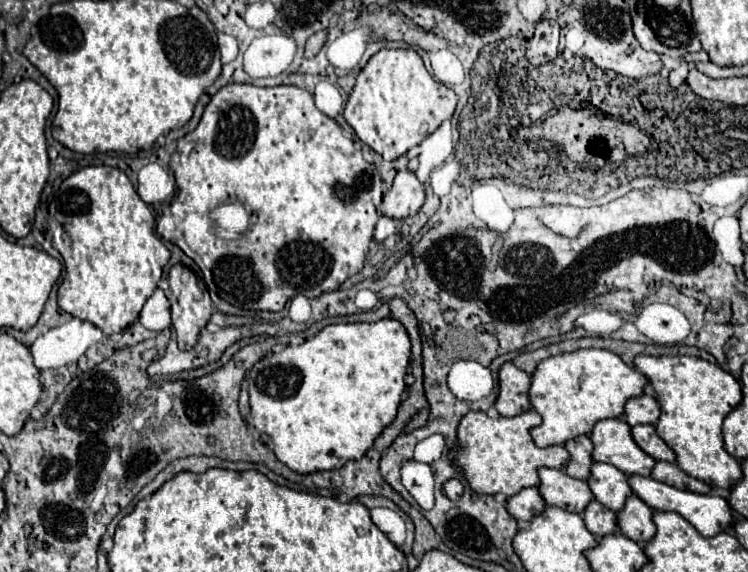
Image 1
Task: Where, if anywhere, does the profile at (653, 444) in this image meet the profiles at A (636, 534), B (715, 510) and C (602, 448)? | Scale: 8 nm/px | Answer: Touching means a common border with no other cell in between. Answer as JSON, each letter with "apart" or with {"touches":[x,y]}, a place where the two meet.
{"A":"apart","B":"apart","C":{"touches":[640,447]}}

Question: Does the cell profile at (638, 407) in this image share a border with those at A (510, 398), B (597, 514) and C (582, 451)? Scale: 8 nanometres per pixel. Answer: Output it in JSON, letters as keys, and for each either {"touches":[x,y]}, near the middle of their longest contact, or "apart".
{"A":"apart","B":"apart","C":"apart"}

